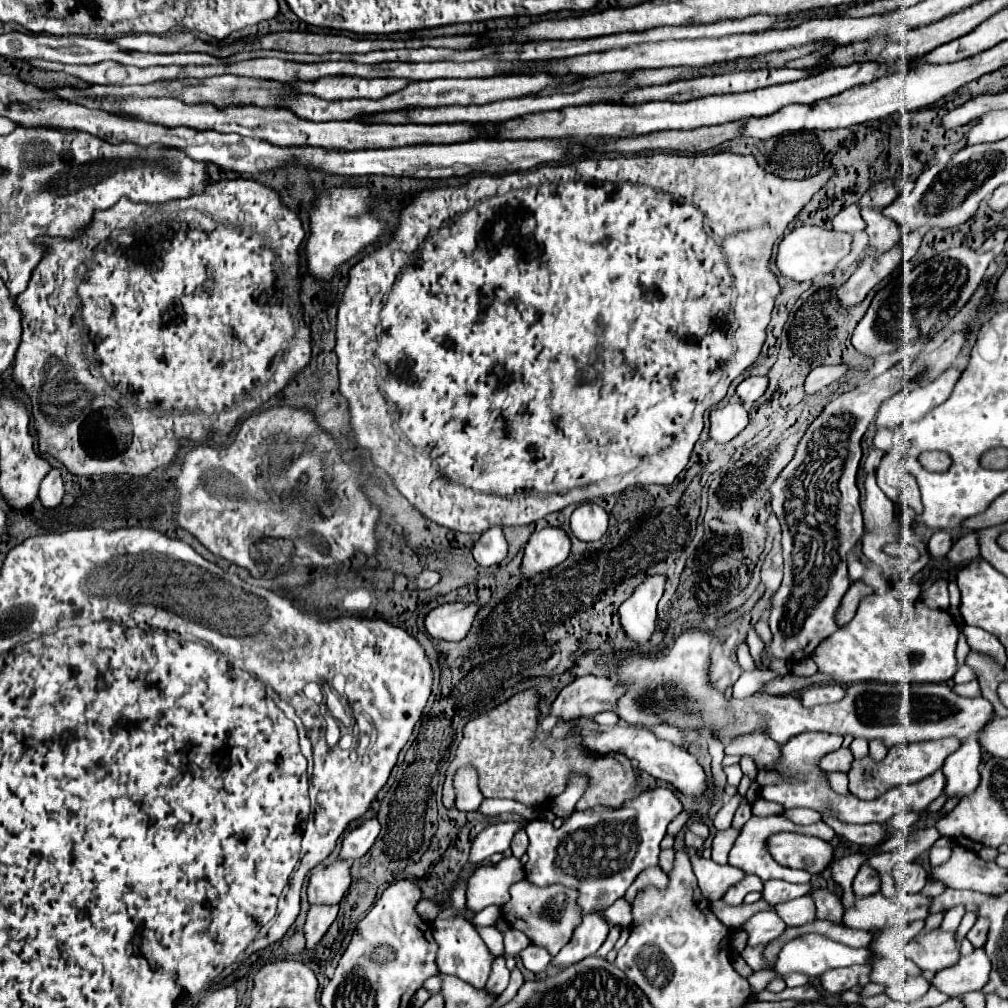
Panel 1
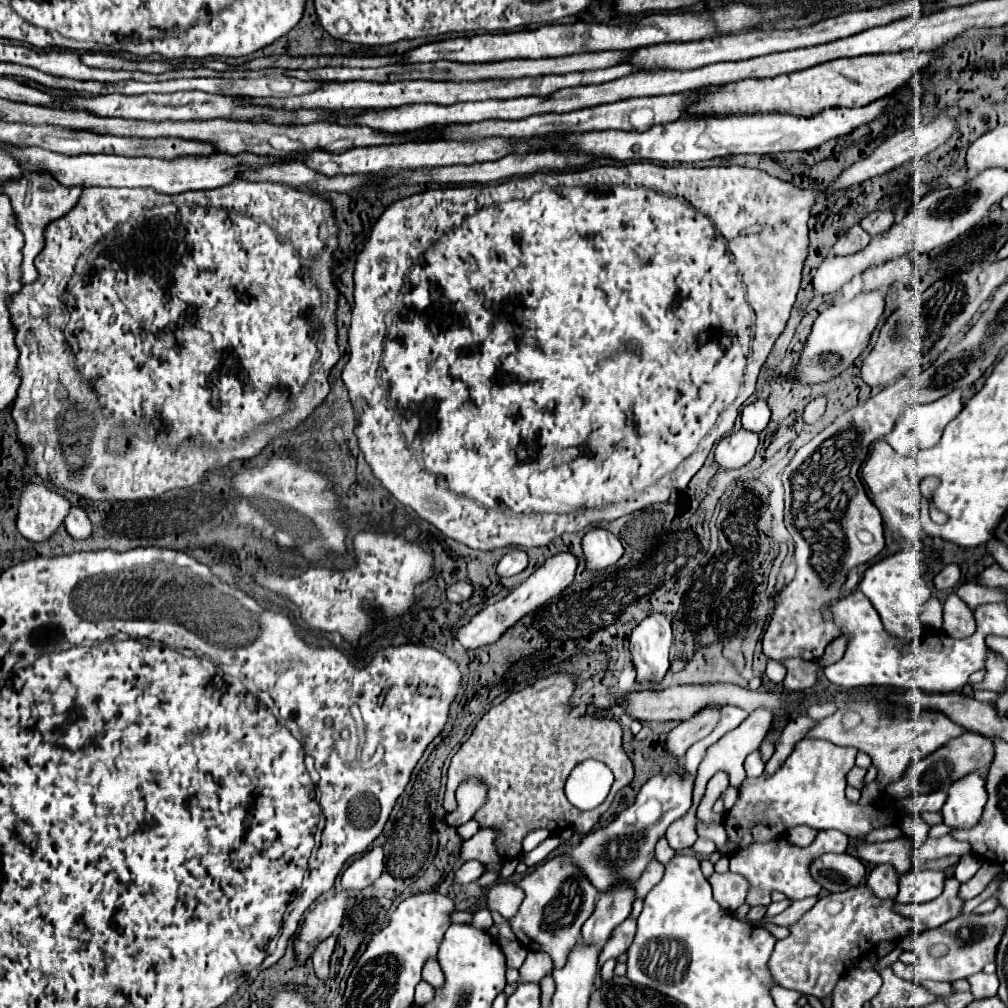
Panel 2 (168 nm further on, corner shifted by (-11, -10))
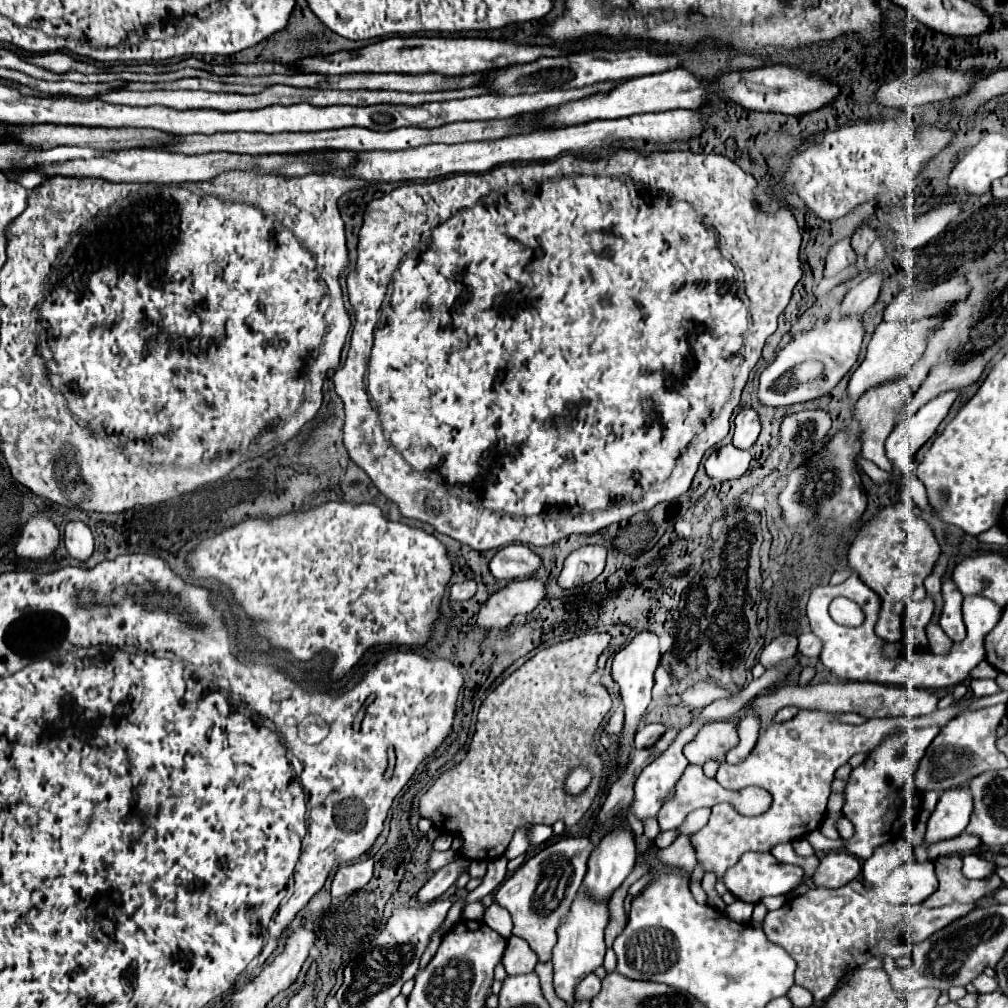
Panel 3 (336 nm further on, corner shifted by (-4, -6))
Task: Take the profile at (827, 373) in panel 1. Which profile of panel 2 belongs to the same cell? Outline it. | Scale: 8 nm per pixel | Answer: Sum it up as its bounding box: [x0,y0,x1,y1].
[804,395,826,423]

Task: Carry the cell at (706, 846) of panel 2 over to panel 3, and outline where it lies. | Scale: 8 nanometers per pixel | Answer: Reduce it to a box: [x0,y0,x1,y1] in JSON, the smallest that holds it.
[655,837,697,873]

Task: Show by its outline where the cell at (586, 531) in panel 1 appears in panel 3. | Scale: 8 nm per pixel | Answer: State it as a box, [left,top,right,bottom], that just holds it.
[557,545,607,589]

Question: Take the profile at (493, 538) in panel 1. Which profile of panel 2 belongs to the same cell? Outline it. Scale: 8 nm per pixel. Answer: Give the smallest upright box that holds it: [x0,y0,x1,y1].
[496,547,528,577]

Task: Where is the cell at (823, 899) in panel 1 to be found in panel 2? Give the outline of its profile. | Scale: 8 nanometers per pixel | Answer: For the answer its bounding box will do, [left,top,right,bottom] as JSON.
[768,885,926,999]

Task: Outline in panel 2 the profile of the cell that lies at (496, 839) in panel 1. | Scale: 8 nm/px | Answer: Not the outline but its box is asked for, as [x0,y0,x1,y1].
[454,861,486,883]

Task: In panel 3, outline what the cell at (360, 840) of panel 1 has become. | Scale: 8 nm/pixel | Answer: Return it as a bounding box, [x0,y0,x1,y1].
[331,859,373,897]

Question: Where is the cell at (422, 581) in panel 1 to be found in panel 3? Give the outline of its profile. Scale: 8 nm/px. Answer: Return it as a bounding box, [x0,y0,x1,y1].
[451,581,477,601]

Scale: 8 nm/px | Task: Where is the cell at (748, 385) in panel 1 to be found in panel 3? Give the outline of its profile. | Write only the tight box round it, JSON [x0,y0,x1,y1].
[733,407,761,449]

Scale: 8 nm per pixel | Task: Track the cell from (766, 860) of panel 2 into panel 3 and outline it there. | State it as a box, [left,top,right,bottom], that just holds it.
[723,851,803,903]

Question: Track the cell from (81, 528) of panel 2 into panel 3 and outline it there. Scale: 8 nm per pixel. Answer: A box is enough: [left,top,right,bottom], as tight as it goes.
[63,521,93,563]

